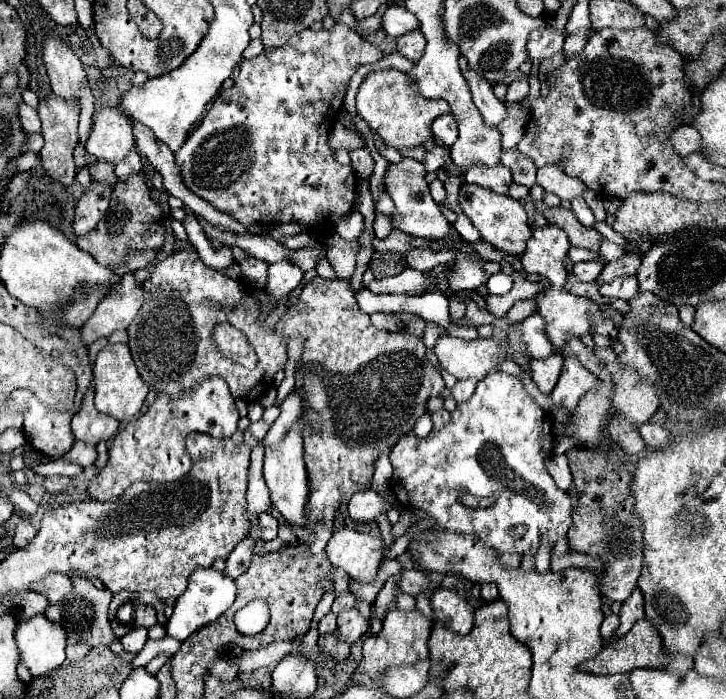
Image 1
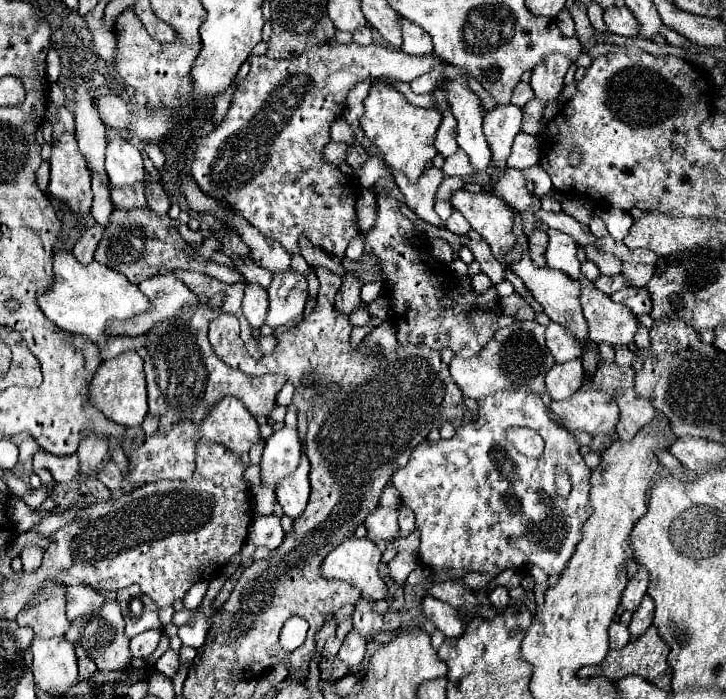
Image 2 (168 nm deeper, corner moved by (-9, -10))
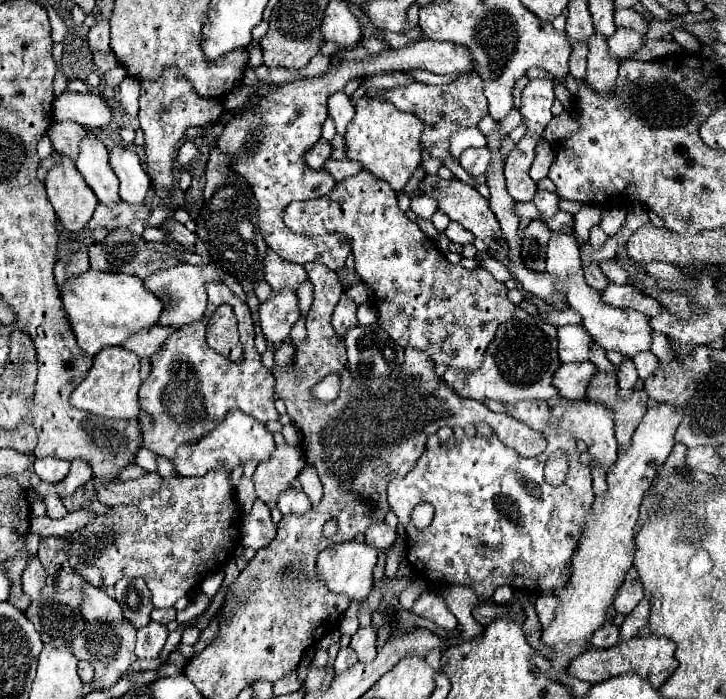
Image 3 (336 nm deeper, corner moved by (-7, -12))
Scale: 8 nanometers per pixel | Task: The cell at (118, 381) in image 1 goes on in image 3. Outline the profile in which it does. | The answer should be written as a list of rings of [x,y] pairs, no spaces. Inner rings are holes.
[[[121,346],[105,348],[105,352],[99,352],[95,356],[89,376],[73,390],[71,404],[79,410],[105,416],[105,418],[121,418],[121,420],[139,418],[139,404],[137,404],[139,386],[141,386],[141,378],[139,378],[137,354]]]

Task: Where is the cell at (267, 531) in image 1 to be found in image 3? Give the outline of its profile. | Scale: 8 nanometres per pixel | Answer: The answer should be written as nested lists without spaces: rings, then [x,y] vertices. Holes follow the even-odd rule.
[[[255,500],[255,506],[251,512],[243,518],[241,528],[241,542],[247,548],[265,548],[275,540],[275,524],[271,522],[271,512],[267,504],[261,500]]]

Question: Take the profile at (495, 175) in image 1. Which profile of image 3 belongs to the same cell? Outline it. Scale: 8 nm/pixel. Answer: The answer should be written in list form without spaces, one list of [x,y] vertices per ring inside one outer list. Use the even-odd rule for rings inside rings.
[[[525,136],[517,142],[517,146],[509,152],[505,160],[505,180],[507,180],[507,192],[517,200],[517,202],[531,202],[537,186],[529,178],[529,168],[535,158],[535,146],[543,136]]]

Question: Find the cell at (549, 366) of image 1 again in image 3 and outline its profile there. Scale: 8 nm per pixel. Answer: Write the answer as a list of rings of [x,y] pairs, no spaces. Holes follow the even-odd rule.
[[[589,360],[561,364],[553,374],[553,386],[559,392],[559,396],[565,400],[583,400],[585,388],[595,372],[597,368]]]

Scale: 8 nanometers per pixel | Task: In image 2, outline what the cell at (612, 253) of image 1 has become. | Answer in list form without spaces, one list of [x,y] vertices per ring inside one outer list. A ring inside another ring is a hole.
[[[623,264],[621,274],[631,282],[631,286],[645,288],[651,274],[653,274],[653,268],[651,266],[641,266],[641,264]]]

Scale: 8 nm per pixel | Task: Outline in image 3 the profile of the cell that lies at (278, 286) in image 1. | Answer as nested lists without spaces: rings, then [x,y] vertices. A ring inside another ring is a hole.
[[[293,288],[273,290],[269,300],[265,300],[259,308],[261,330],[265,338],[273,344],[281,344],[289,338],[291,326],[299,320],[299,298]]]

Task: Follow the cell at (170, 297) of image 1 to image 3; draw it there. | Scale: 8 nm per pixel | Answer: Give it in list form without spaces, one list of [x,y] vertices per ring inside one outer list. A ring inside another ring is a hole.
[[[223,282],[207,284],[207,310],[201,320],[177,328],[165,342],[165,346],[153,354],[151,372],[139,390],[139,404],[151,416],[151,430],[143,432],[145,448],[151,452],[173,458],[173,452],[181,444],[191,444],[199,440],[205,432],[211,432],[217,426],[217,420],[225,418],[225,412],[243,410],[261,424],[277,420],[279,414],[273,406],[275,378],[261,364],[261,356],[255,348],[255,328],[247,302],[235,296]],[[229,304],[235,310],[239,320],[239,334],[243,344],[243,360],[231,362],[223,356],[217,356],[205,342],[205,326],[217,306]]]

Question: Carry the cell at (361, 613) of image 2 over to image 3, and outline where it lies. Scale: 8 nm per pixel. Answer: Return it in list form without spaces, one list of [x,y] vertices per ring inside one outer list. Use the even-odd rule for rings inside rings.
[[[367,626],[367,628],[359,628],[353,638],[351,638],[351,644],[349,644],[361,662],[369,662],[375,658],[375,648],[377,648],[377,632],[375,628]]]

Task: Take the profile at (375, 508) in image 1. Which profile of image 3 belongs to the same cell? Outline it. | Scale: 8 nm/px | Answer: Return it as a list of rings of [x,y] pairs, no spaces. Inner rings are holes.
[[[373,522],[367,530],[365,530],[365,542],[371,544],[377,550],[387,550],[393,546],[397,538],[397,530],[393,530],[391,526],[387,526],[385,522]]]

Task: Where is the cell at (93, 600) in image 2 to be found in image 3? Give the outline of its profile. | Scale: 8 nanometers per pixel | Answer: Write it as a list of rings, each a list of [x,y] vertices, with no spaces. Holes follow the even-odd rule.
[[[87,584],[83,588],[83,604],[81,604],[81,616],[87,622],[123,622],[123,612],[119,604],[109,598],[101,588],[95,588]]]

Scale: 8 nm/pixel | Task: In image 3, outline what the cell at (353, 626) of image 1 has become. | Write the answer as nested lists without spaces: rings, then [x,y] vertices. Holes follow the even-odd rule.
[[[349,646],[341,648],[339,654],[337,654],[337,660],[335,660],[335,674],[349,670],[353,664],[357,664],[357,654]]]

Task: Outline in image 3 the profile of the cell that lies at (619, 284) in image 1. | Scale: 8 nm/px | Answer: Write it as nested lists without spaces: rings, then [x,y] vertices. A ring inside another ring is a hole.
[[[609,284],[603,292],[601,292],[601,300],[609,306],[619,306],[619,308],[631,308],[637,310],[645,316],[657,316],[661,312],[661,304],[643,294],[639,288],[635,288],[633,284],[625,284],[625,286],[617,286],[617,284]]]

